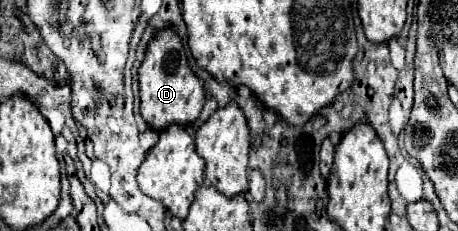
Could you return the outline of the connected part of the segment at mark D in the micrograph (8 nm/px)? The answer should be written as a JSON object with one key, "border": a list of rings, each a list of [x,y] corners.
{"border":[[[171,28],[157,32],[157,36],[149,42],[145,50],[145,60],[141,62],[139,68],[139,88],[141,88],[141,116],[151,128],[161,130],[167,124],[175,122],[191,124],[199,118],[205,102],[203,82],[189,68],[183,42]]]}

